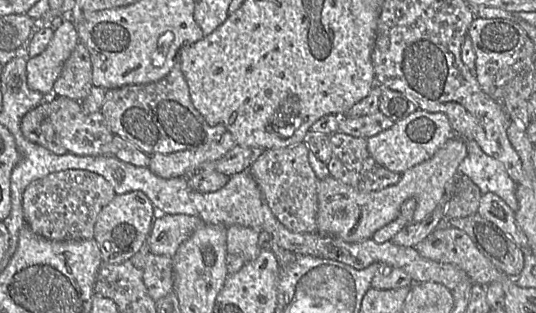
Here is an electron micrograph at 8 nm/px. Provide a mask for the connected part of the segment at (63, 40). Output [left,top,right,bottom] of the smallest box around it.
[26,19,80,96]

